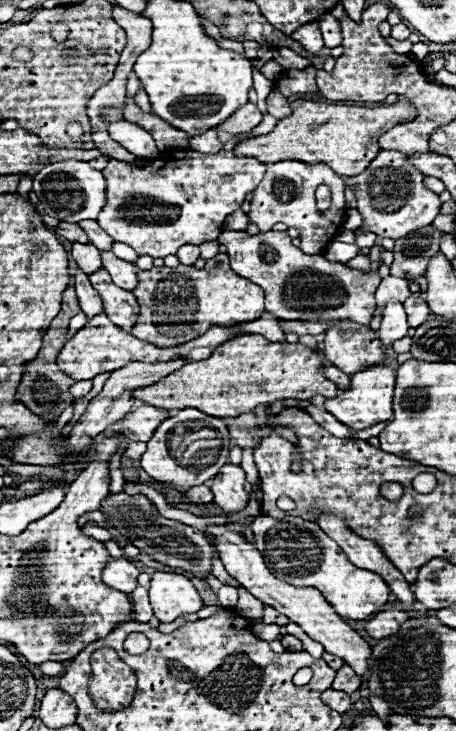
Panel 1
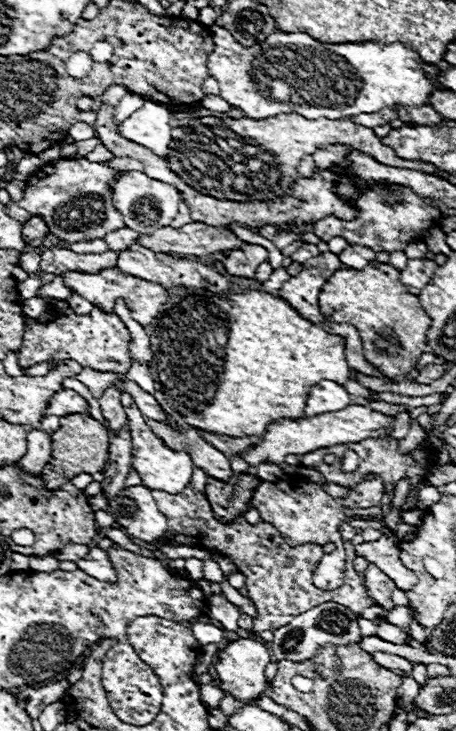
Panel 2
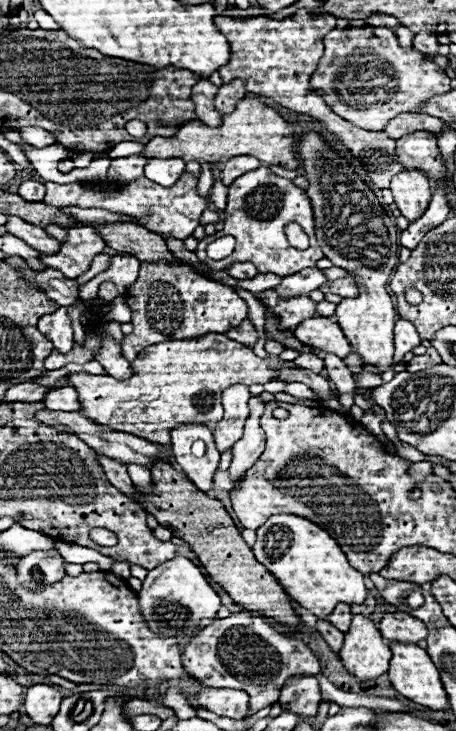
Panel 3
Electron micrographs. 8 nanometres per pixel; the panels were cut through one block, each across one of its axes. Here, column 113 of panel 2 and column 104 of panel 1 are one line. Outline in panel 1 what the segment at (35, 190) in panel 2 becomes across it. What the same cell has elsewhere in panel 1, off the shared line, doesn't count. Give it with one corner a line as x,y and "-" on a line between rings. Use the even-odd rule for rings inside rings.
194,150
164,152
148,166
110,160
102,170
106,180
106,202
96,222
116,242
124,242
138,254
166,258
184,244
218,240
228,214
238,210
248,192
260,184
264,164
256,158
236,158
234,152
202,154
-
222,176
232,176
222,180

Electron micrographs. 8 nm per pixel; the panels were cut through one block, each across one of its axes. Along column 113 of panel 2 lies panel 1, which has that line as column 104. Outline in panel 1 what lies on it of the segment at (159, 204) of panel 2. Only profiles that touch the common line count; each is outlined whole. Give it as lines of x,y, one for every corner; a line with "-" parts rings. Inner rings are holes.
64,160
56,164
44,166
38,174
34,174
34,194
40,200
40,208
58,220
96,220
98,212
104,206
106,198
106,182
100,170
88,166
88,162
80,160

